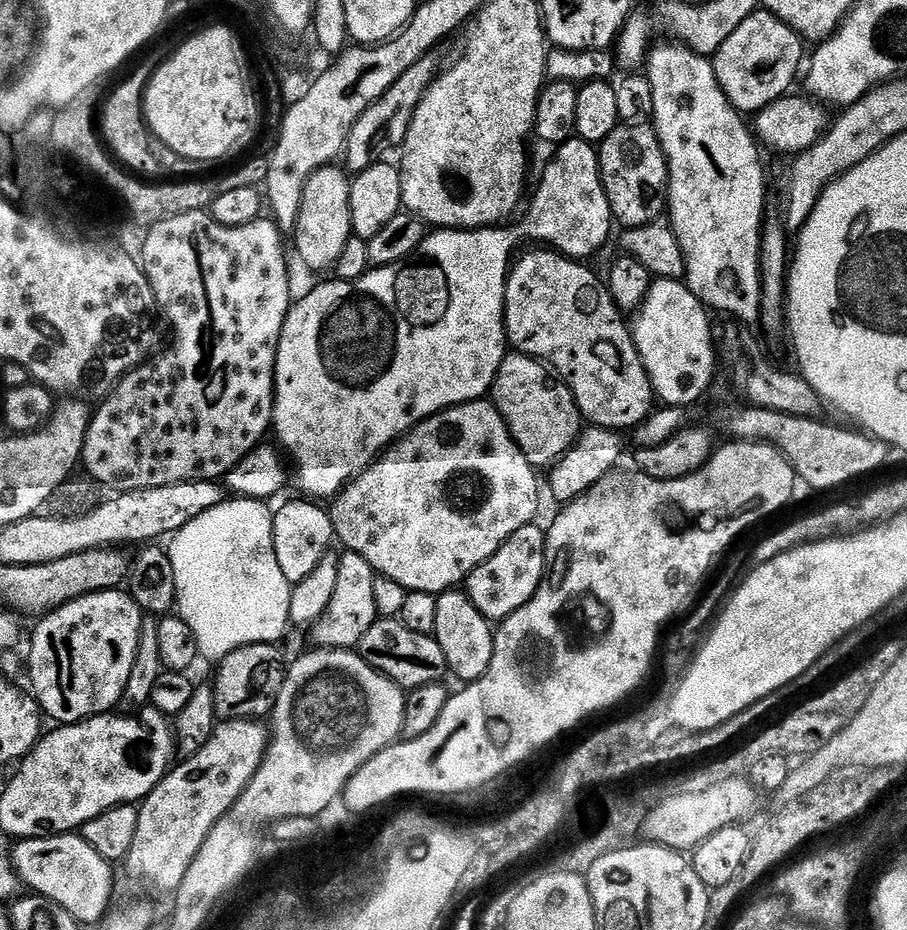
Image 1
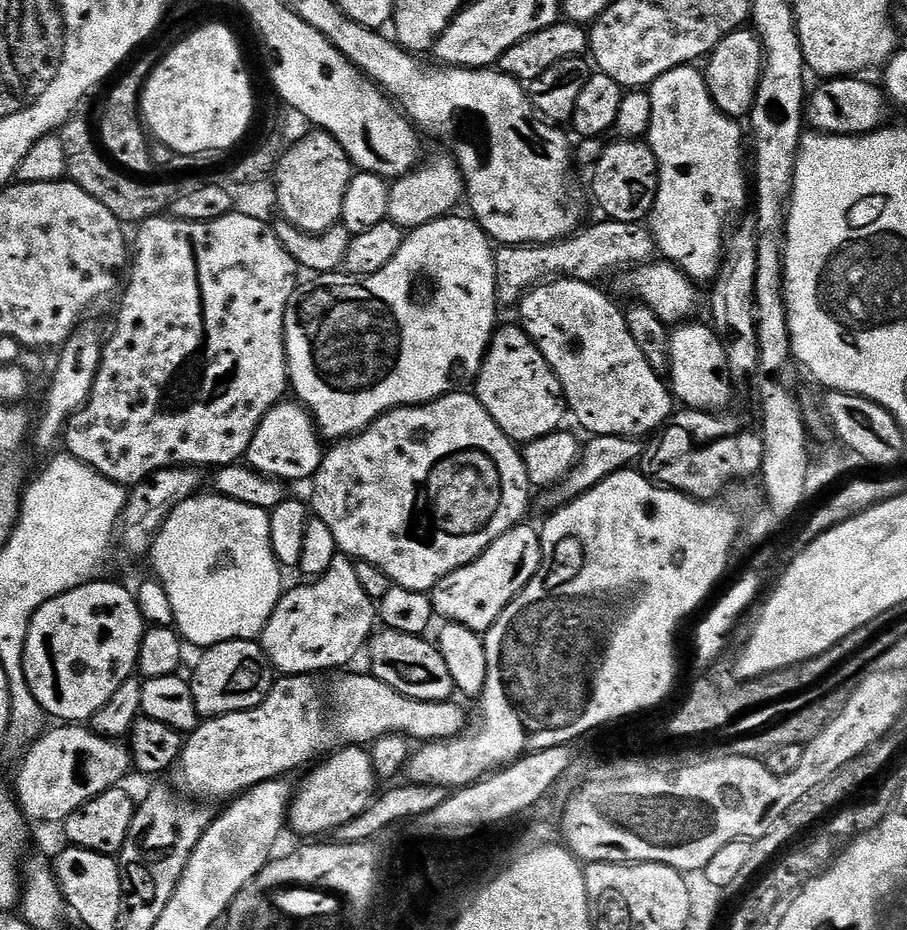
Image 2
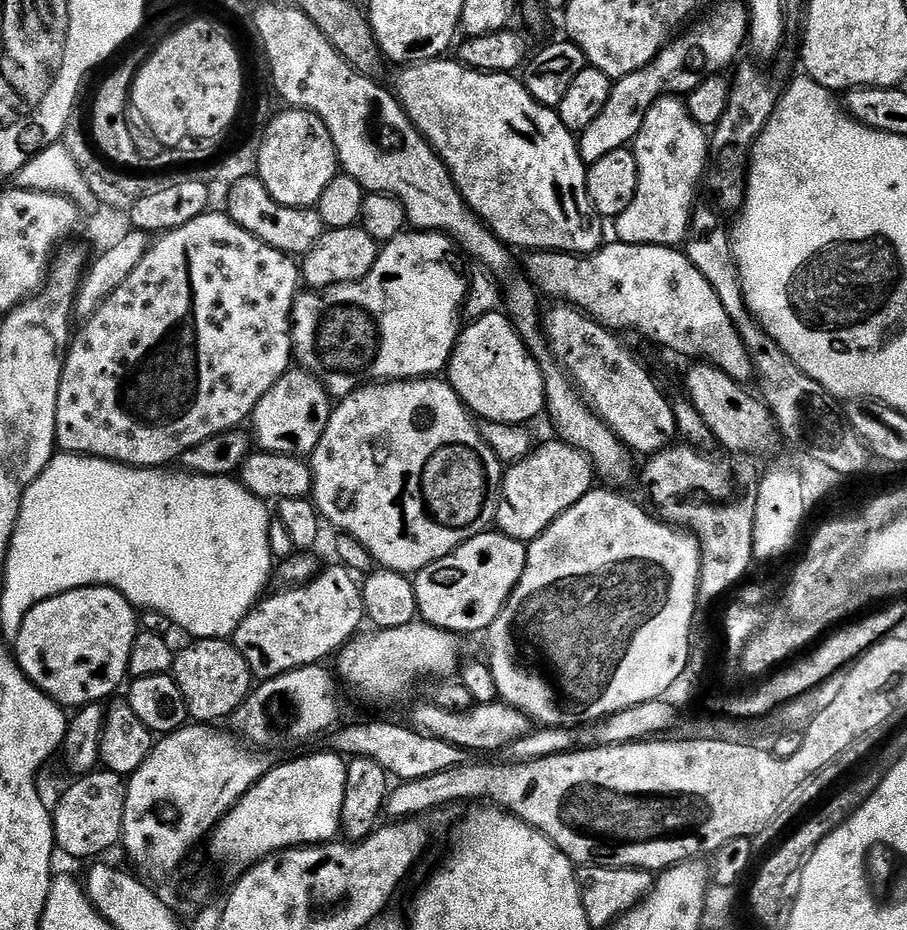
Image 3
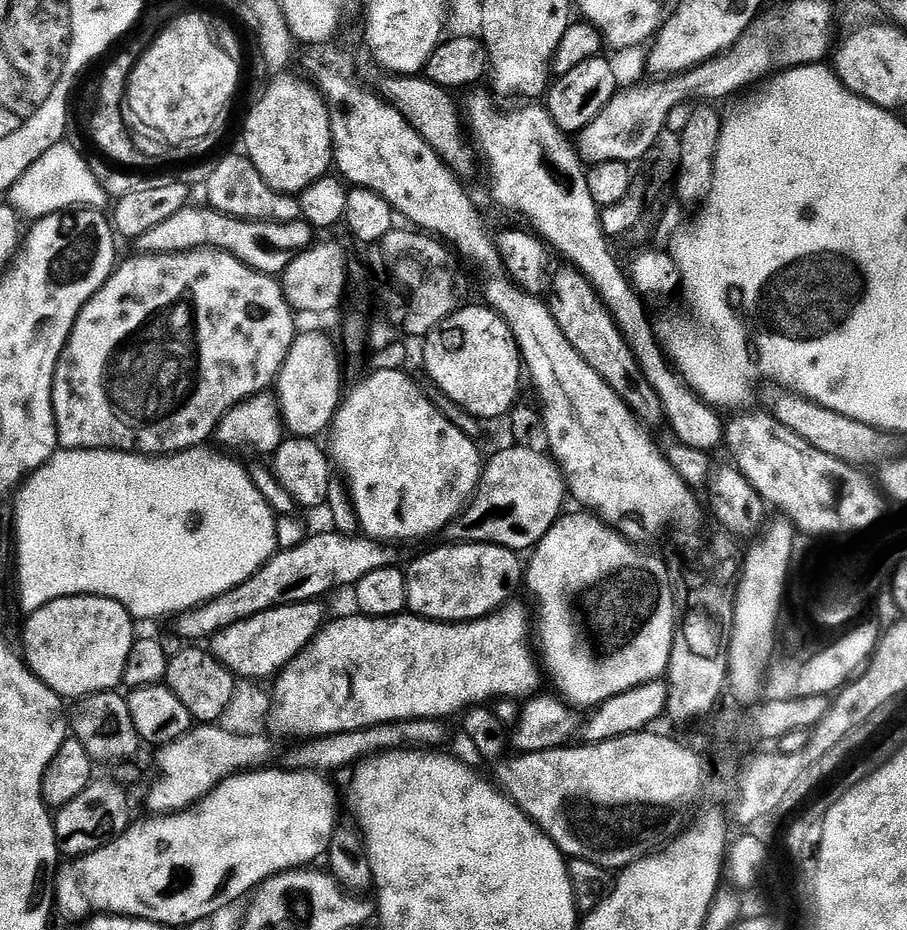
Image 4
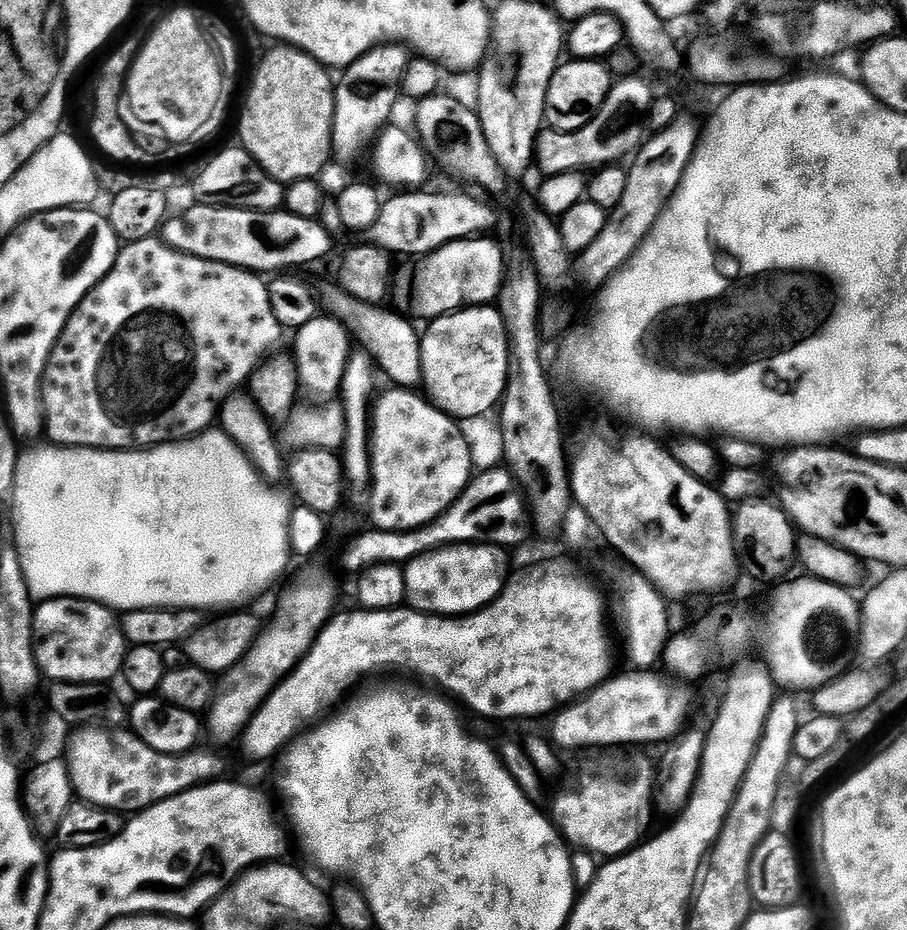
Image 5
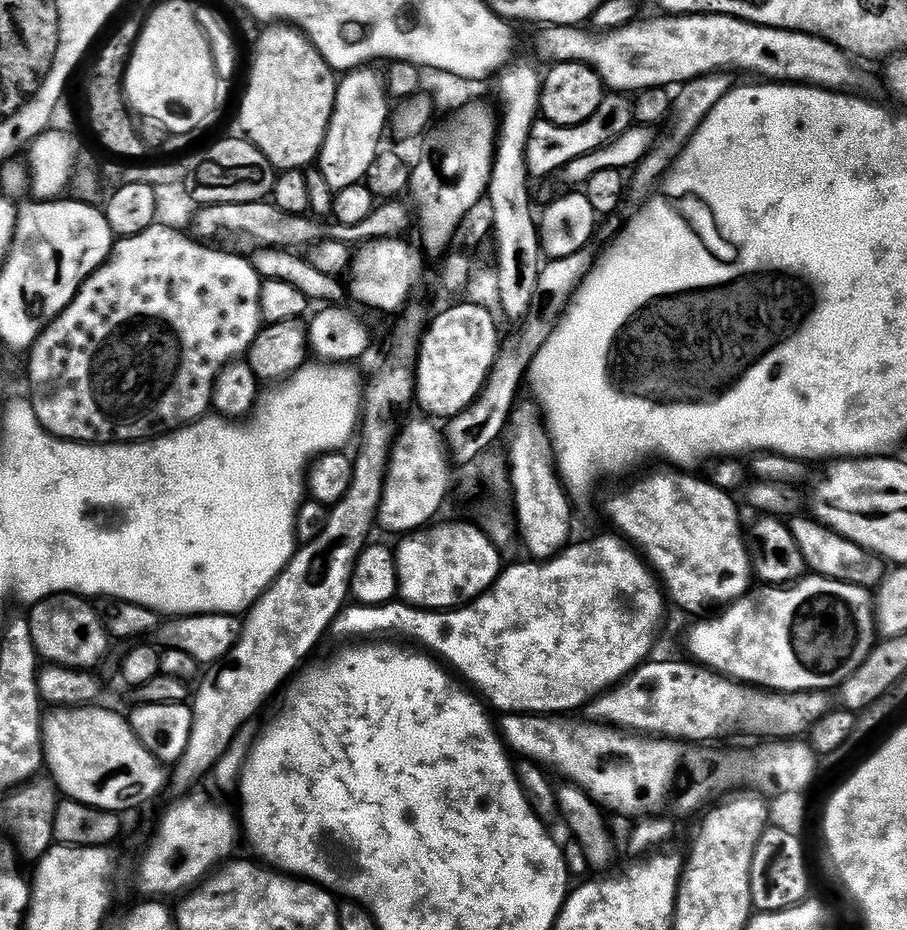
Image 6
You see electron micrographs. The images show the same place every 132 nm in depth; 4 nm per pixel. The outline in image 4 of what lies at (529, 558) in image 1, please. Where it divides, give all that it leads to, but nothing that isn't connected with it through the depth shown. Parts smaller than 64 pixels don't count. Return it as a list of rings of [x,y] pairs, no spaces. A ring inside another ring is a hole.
[[[452,542],[449,548],[436,548],[420,556],[406,568],[408,585],[407,611],[425,620],[467,622],[481,620],[509,603],[512,591],[521,587],[526,568],[521,557],[511,548],[497,544]]]

